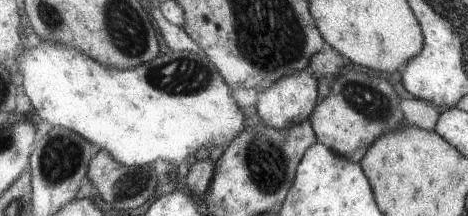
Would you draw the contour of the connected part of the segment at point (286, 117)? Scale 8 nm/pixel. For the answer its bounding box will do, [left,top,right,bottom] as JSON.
[256,71,316,129]

